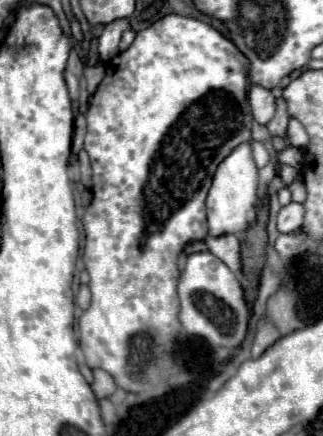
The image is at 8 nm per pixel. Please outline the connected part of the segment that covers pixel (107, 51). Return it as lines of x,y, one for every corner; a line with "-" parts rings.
115,20
115,24
107,24
103,34
99,36
99,56
103,62
109,62
119,50
119,40
123,30
129,28
129,20

